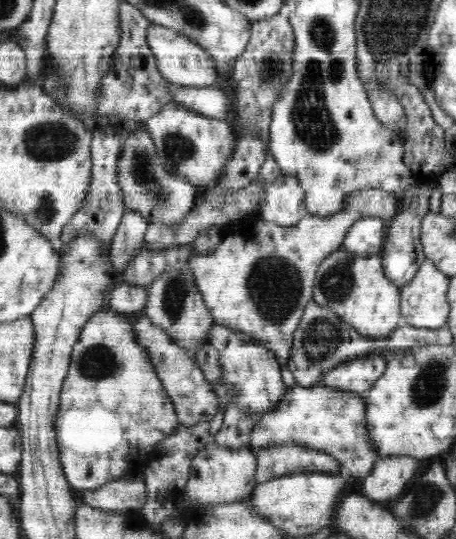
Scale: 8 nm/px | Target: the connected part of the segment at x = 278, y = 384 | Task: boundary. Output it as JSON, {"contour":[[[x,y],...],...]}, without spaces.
{"contour":[[[214,323],[208,339],[219,354],[220,366],[224,371],[222,383],[233,385],[236,391],[234,400],[224,399],[220,414],[222,425],[215,435],[215,442],[224,449],[247,448],[250,445],[250,434],[258,420],[277,408],[288,390],[281,378],[280,363],[270,349],[263,347],[242,331]]]}

